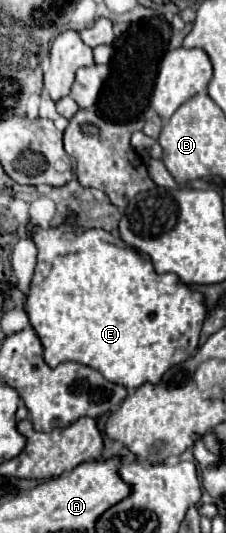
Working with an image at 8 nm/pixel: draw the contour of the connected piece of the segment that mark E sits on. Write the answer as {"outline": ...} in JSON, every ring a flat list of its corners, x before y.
{"outline":[[68,213,58,227,32,227,32,241,38,249,38,257,26,293,26,313,42,341,42,357,50,367,62,361,82,363,100,371,110,383,136,389,144,383,156,385,162,373,198,349,198,335,206,317,202,297,198,297,198,291,182,285,172,273,158,275,148,255,104,229,82,231,76,225,76,213]]}

